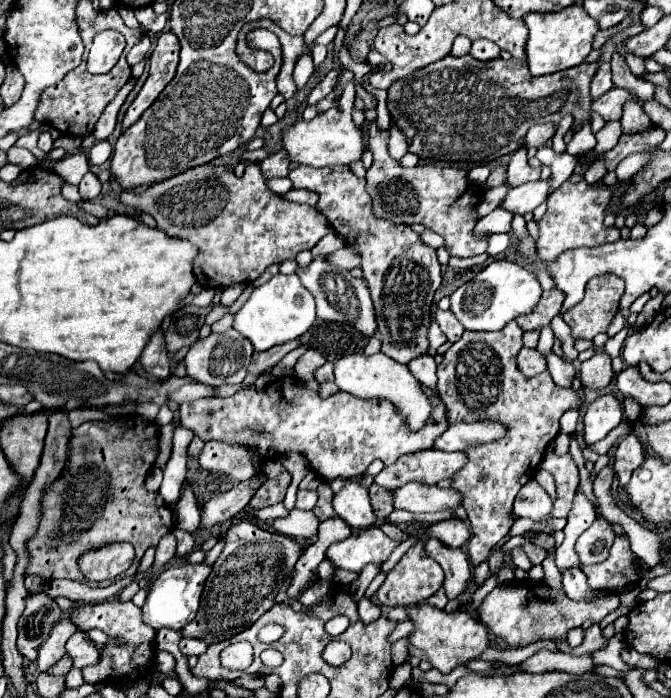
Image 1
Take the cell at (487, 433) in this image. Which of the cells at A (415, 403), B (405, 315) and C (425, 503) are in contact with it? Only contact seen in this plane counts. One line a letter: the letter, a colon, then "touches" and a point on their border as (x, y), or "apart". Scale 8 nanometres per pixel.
A: apart
B: apart
C: apart

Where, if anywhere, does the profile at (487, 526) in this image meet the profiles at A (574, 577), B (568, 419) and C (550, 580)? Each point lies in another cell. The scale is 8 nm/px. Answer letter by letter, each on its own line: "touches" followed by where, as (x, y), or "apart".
A: apart
B: touches (562, 414)
C: apart

